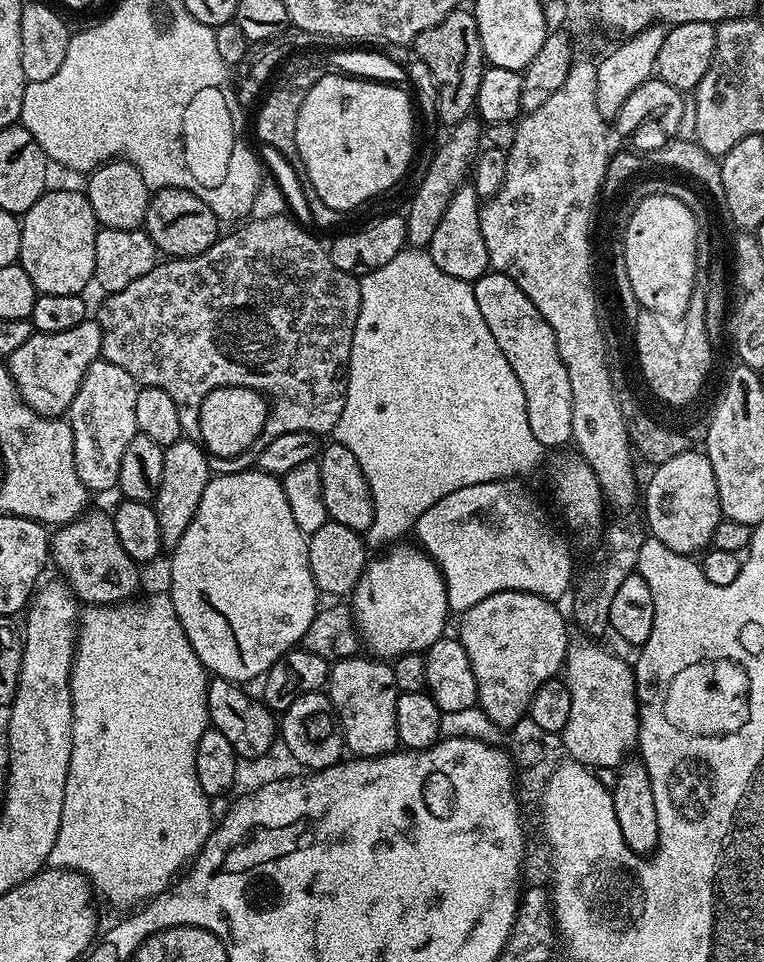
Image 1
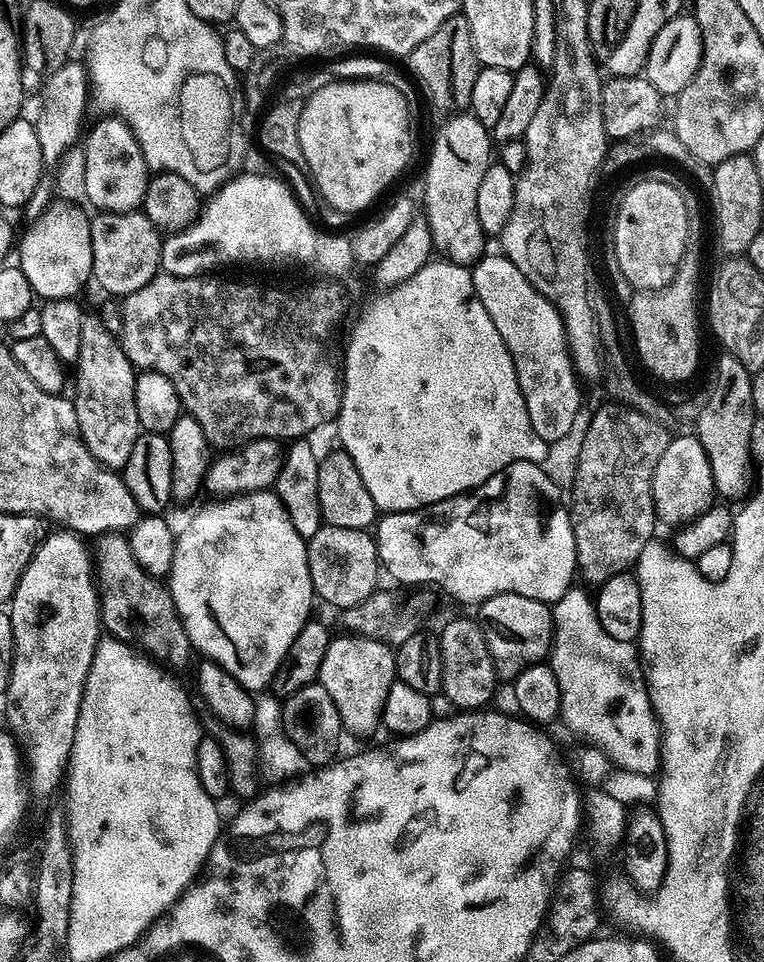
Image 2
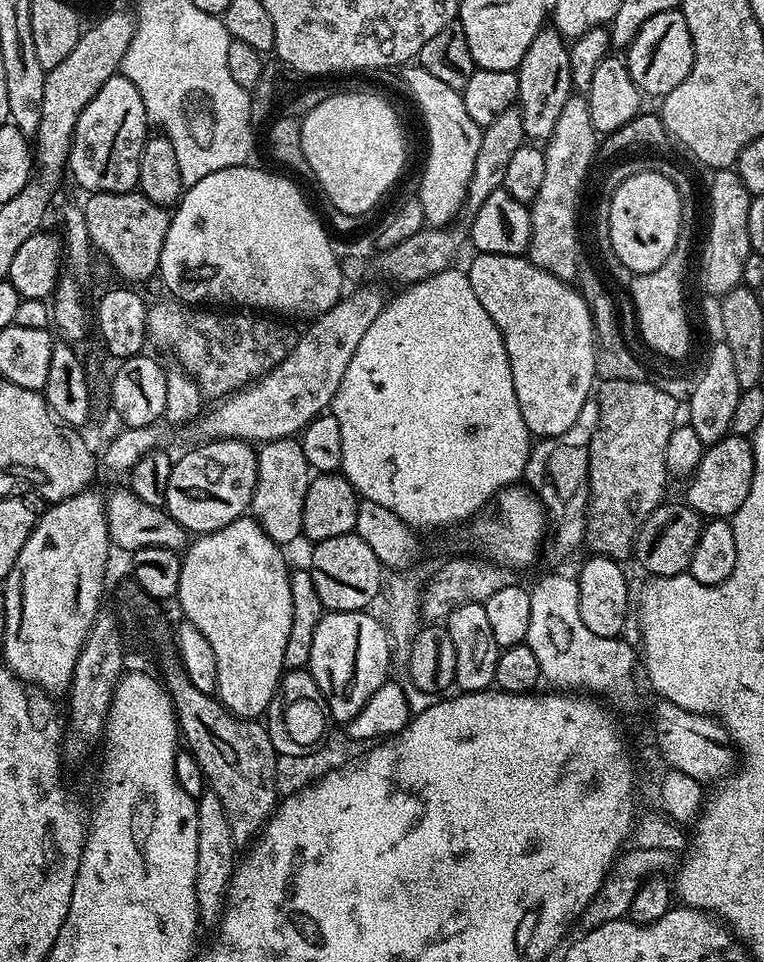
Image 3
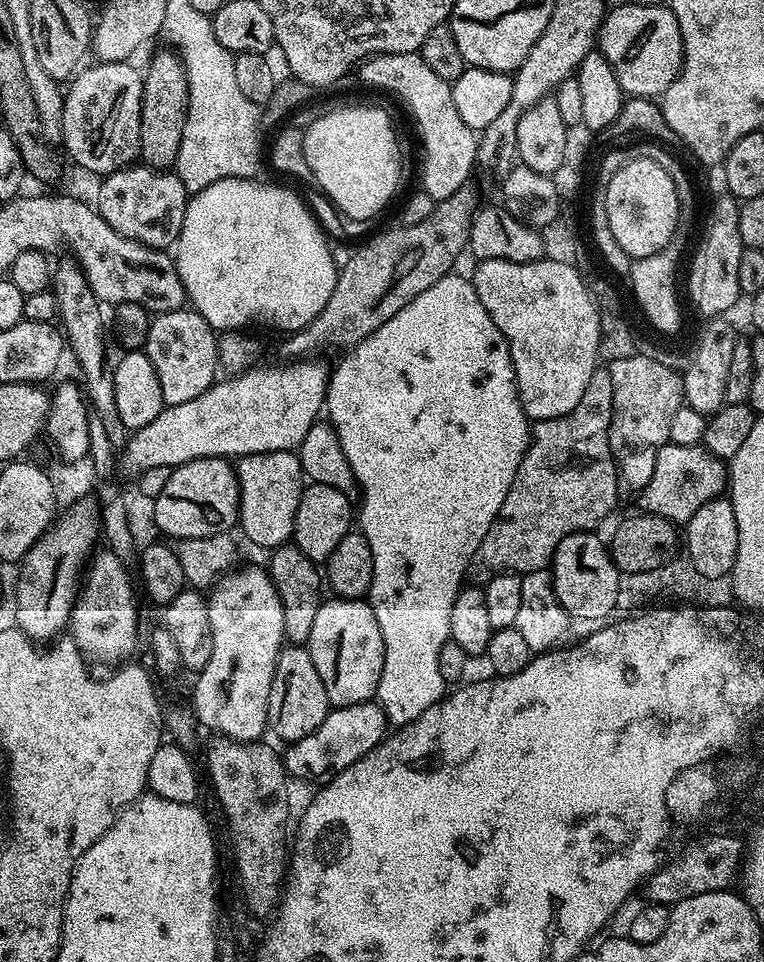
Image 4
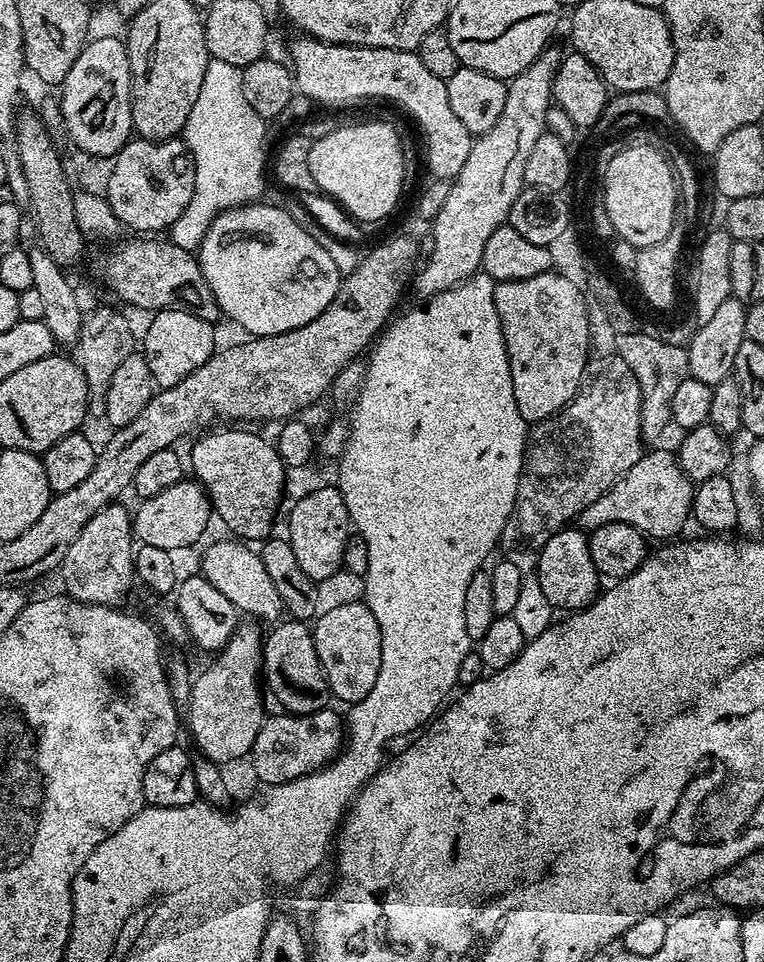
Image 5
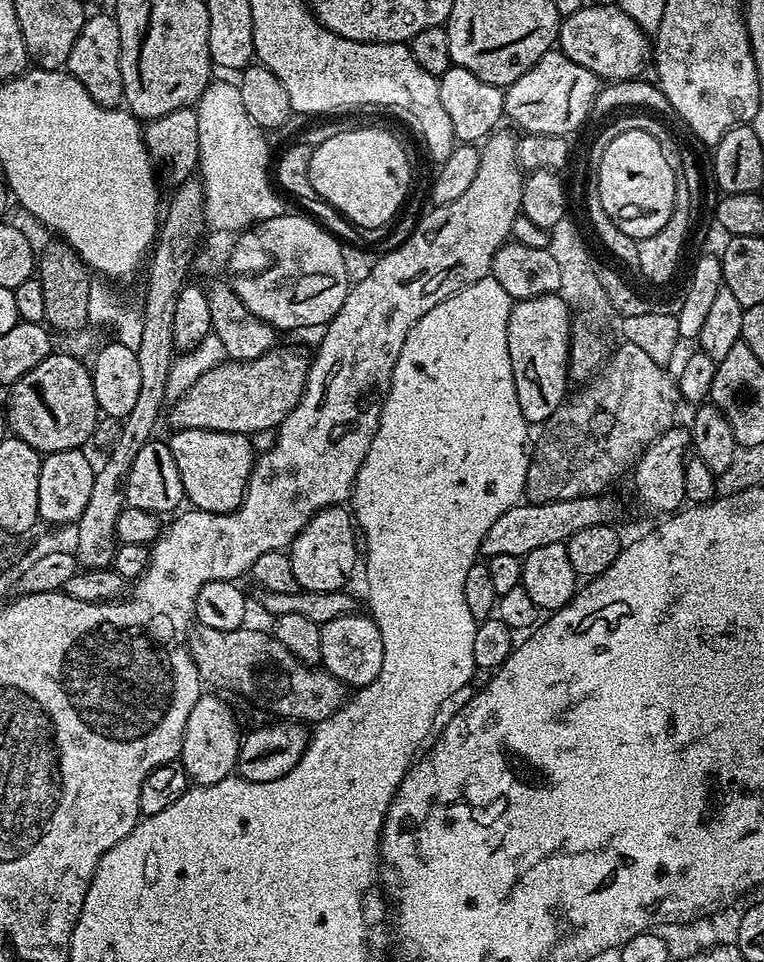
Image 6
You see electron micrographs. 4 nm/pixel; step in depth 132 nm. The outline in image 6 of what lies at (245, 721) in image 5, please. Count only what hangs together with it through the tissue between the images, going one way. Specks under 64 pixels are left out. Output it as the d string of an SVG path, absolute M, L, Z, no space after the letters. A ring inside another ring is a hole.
M201 694L198 702L194 702L194 710L190 710L190 718L186 718L178 762L193 785L222 782L237 771L241 739L242 732L236 729L236 716L231 706L216 696Z

